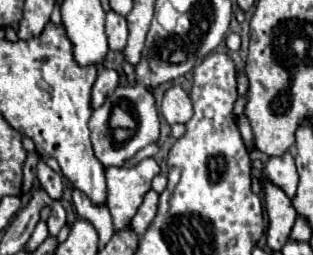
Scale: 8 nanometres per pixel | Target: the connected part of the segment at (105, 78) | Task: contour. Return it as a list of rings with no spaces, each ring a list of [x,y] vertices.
[[[106,68],[100,70],[96,84],[92,88],[92,108],[100,108],[106,102],[108,94],[118,86],[118,82],[120,82],[118,70],[106,70]]]

